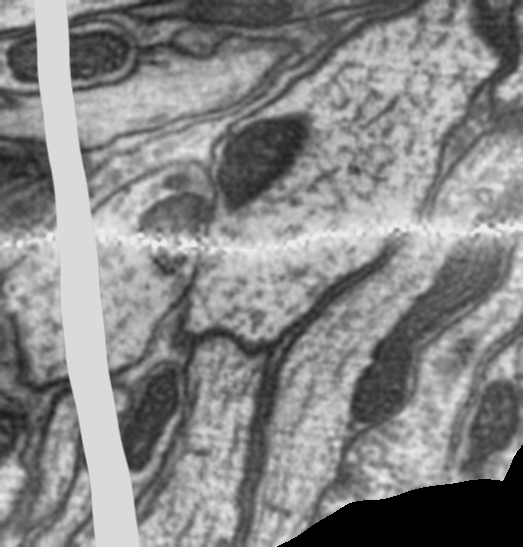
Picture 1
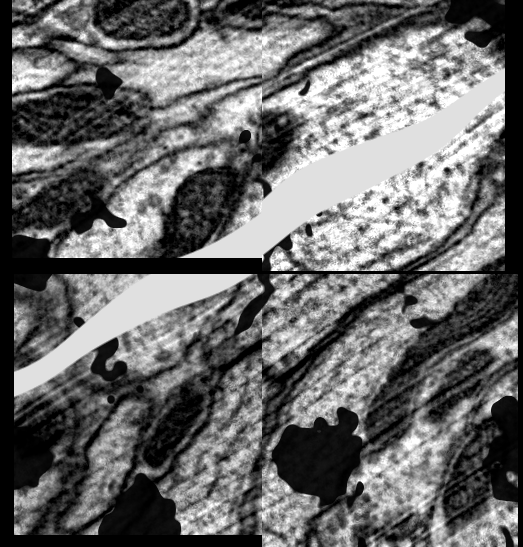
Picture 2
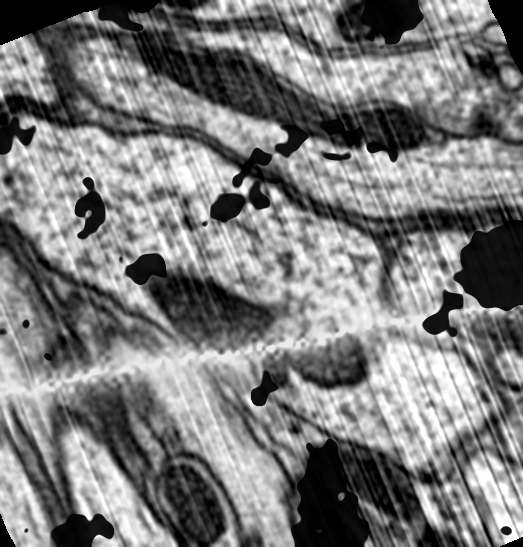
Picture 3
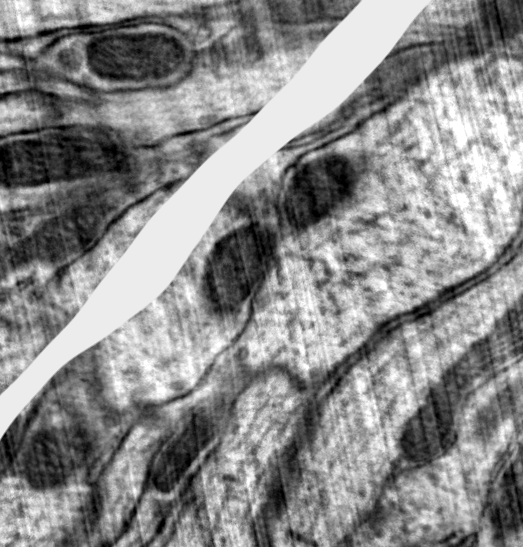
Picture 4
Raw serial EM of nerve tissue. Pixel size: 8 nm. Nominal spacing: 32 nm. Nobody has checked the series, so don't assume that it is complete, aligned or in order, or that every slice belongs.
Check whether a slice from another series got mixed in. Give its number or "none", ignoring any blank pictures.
none

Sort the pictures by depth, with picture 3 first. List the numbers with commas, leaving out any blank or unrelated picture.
3, 1, 4, 2

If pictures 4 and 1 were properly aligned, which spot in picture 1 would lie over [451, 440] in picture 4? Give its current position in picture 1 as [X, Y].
[407, 395]

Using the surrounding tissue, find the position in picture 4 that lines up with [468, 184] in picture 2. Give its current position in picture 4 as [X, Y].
[515, 201]

